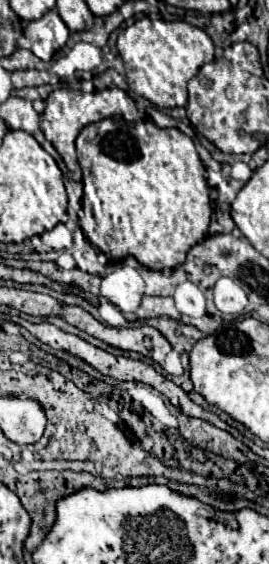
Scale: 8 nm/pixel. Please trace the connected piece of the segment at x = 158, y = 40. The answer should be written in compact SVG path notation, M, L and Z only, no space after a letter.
M145 16L119 34L117 50L123 58L131 92L159 108L177 108L187 104L187 82L203 64L213 60L215 45L201 28L185 21L152 21Z

